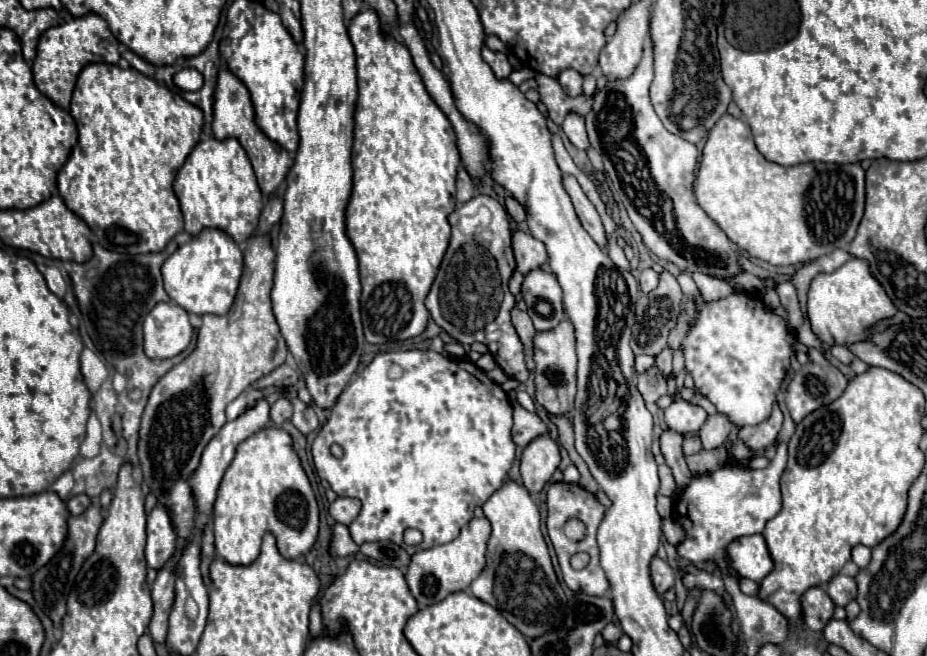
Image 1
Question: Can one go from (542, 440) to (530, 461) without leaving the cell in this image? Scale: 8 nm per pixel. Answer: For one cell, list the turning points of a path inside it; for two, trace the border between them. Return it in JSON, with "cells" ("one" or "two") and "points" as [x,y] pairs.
{"cells":"one","points":[[534,450]]}

